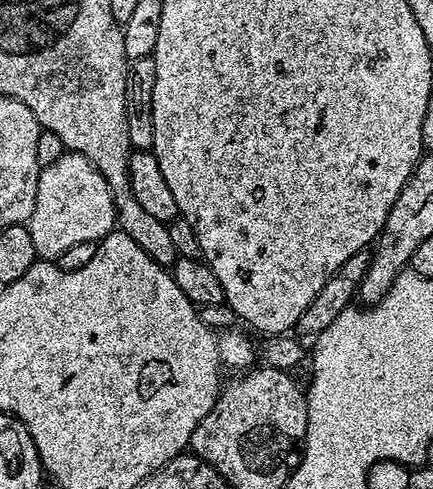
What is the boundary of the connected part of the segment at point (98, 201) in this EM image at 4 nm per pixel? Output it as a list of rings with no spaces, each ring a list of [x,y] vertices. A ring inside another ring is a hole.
[[[65,152],[61,158],[54,160],[54,164],[41,169],[38,180],[38,200],[34,200],[34,212],[26,225],[34,240],[37,259],[55,260],[74,244],[97,243],[101,238],[117,229],[114,196],[102,176],[102,172],[98,172],[98,168],[94,168],[94,164],[90,160],[86,160],[86,156]]]

